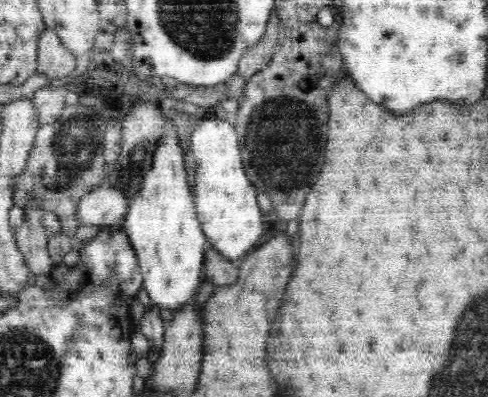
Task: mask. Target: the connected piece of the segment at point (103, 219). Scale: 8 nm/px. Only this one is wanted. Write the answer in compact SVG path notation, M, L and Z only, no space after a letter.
M103 181L89 194L82 196L76 210L76 221L85 226L111 226L122 223L129 202L122 190Z

